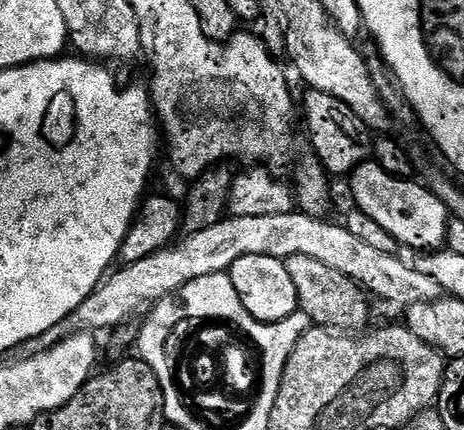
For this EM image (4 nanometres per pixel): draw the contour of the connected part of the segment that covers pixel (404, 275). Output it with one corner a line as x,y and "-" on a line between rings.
301,210
288,214
262,214
260,218
235,215
223,218
206,230
189,233
183,244
164,247
135,264
119,267
119,272
111,271
76,311
52,326
52,330
24,342
16,349
17,355
27,360
36,354
44,354
52,346
78,332
99,334
105,328
117,330
129,325
137,316
149,316
150,311
165,296
174,295
188,282
196,278
208,278
208,274
229,273
232,262
245,256
267,256
283,262
293,256
316,258
316,262
324,262
324,266
332,266
332,270
340,270
340,274
355,280
371,297
379,296
390,304
399,304
402,310
443,299
444,293
436,278
428,278
428,274
424,274
413,263
405,264
401,255
368,246
368,242
352,234
349,227
342,225
341,228
328,221
326,218
308,216

